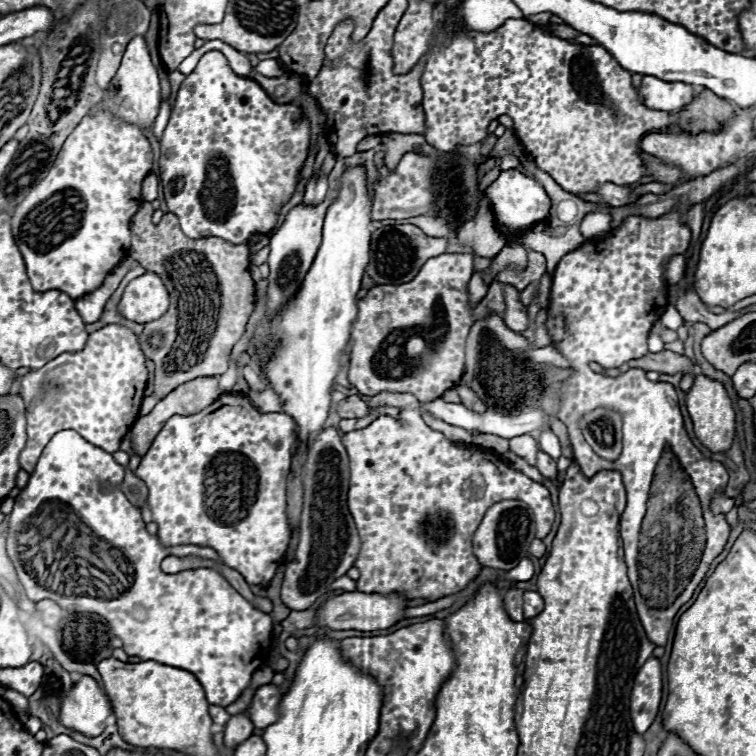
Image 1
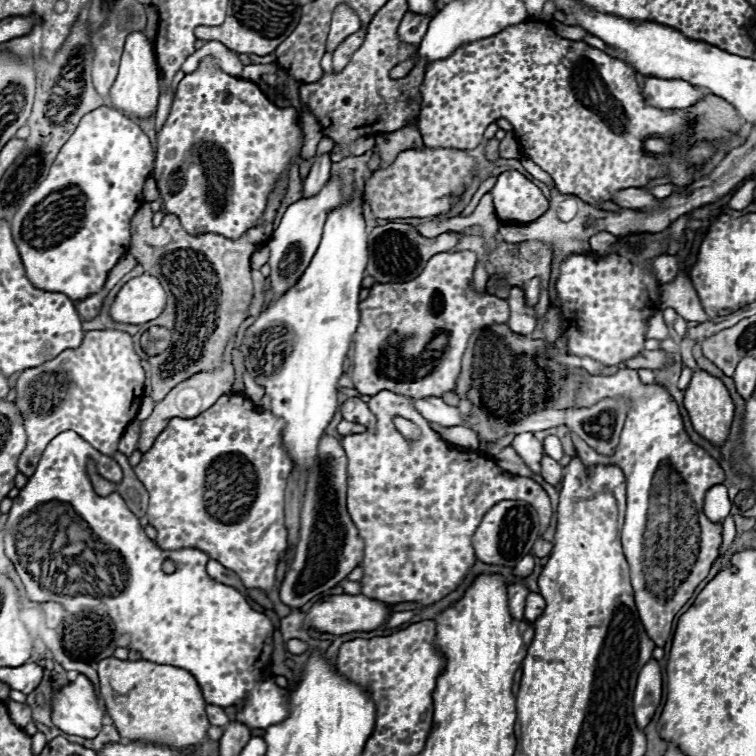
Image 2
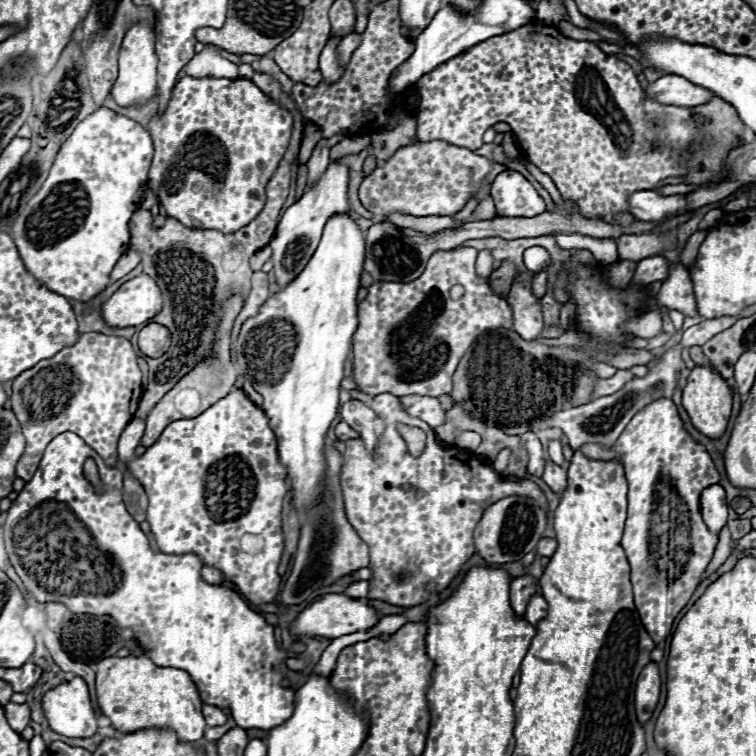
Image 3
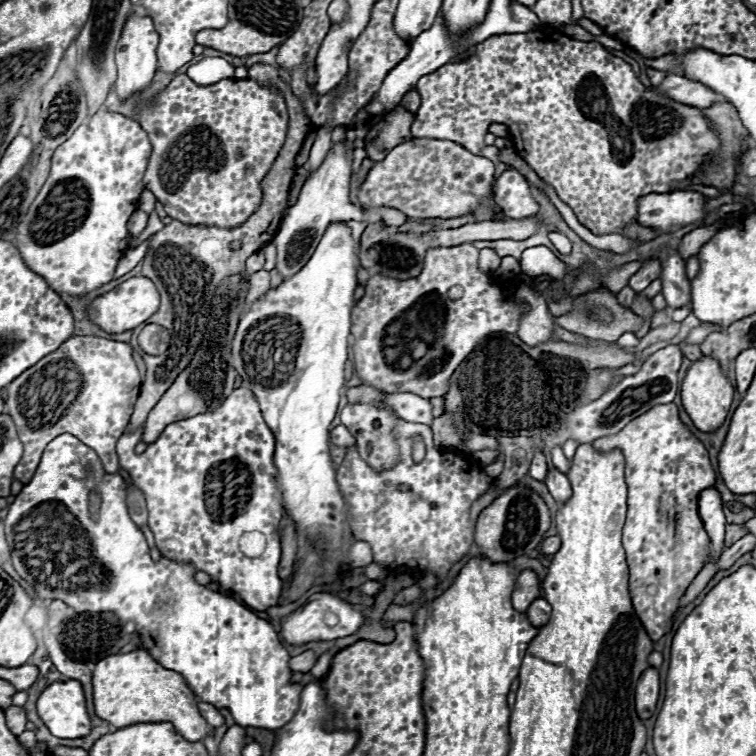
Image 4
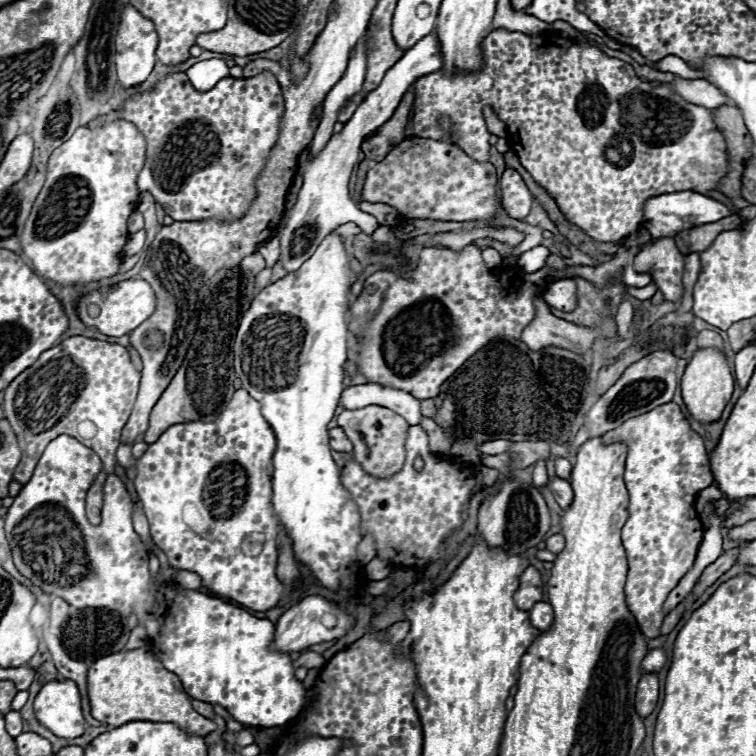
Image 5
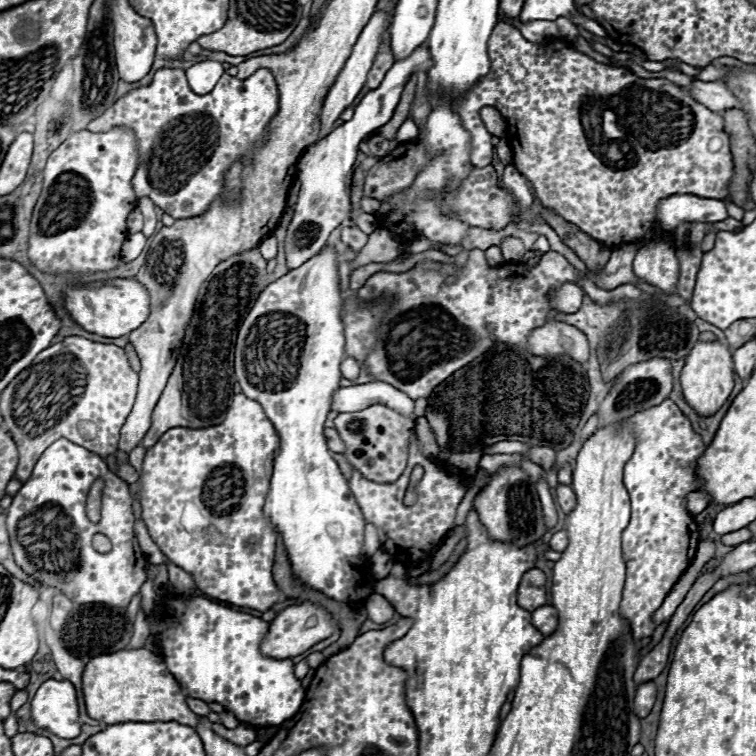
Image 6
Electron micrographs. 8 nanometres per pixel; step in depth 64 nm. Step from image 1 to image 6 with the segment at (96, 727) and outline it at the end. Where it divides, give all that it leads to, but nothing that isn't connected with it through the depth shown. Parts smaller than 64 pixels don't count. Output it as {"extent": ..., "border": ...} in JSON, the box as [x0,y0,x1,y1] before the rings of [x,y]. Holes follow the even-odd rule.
{"extent":[32,680,82,738],"border":[[[46,680],[32,698],[32,718],[38,728],[46,728],[60,738],[76,738],[82,724],[74,684]]]}

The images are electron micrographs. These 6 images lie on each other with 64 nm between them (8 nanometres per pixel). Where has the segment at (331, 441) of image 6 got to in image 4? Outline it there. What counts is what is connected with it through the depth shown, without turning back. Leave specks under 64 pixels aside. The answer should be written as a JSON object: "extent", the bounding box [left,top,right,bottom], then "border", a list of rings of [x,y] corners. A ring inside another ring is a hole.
{"extent":[330,426,354,446],"border":[[[336,426],[332,432],[330,432],[330,438],[332,438],[332,444],[336,446],[352,446],[354,444],[354,436],[346,430],[346,426]]]}

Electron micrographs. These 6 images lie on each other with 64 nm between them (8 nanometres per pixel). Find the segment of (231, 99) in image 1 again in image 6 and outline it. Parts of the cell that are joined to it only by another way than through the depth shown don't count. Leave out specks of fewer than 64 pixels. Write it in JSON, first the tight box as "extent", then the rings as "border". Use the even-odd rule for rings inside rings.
{"extent":[88,68,278,220],"border":[[[162,68],[154,74],[154,80],[138,90],[122,96],[112,108],[90,122],[88,130],[106,132],[114,126],[128,126],[138,138],[140,166],[132,178],[138,198],[148,196],[156,206],[176,220],[194,218],[204,214],[216,200],[230,202],[234,196],[226,190],[226,174],[234,162],[250,160],[252,150],[262,144],[268,136],[270,120],[278,114],[278,86],[270,70],[262,68],[246,80],[232,78],[224,74],[210,94],[194,94],[186,82],[184,70]]]}

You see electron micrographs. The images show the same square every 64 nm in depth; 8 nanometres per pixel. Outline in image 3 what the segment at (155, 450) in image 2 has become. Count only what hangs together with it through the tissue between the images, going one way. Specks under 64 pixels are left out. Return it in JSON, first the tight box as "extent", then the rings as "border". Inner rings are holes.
{"extent":[118,390,288,606],"border":[[[234,390],[200,416],[170,422],[162,436],[150,448],[146,448],[140,458],[136,458],[134,452],[140,445],[144,430],[144,420],[132,419],[118,440],[118,454],[148,494],[148,522],[160,552],[194,552],[204,560],[206,566],[222,570],[224,576],[236,584],[238,592],[252,604],[260,606],[264,602],[272,602],[280,590],[280,576],[276,570],[284,550],[282,502],[288,488],[286,468],[280,464],[278,442],[264,410],[256,406],[244,394],[244,390]],[[246,536],[260,536],[262,546],[254,552],[246,552],[242,548],[242,540]]]}

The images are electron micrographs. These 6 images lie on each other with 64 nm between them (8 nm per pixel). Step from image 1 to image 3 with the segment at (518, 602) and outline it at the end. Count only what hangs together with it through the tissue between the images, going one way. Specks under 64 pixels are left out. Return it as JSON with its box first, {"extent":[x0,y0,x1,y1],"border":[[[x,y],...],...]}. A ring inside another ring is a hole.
{"extent":[510,576,536,616],"border":[[[522,576],[522,578],[512,580],[512,584],[510,584],[510,602],[512,602],[512,610],[518,616],[524,616],[528,598],[532,594],[536,594],[536,588],[534,588],[534,582],[532,582],[530,576]]]}

